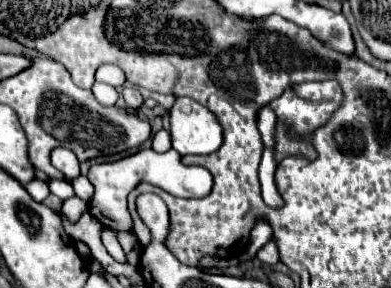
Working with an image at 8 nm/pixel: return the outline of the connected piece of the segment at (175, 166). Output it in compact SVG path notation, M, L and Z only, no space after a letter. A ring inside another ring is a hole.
M151 148L139 150L137 154L111 162L111 164L94 164L89 168L87 178L95 188L93 200L89 202L91 216L95 216L97 220L103 220L103 218L114 220L116 229L119 231L130 231L133 227L133 220L127 210L127 194L139 182L149 182L153 186L159 186L177 198L205 198L207 192L211 192L211 188L213 188L213 176L207 168L181 164L181 156L173 150L159 154Z

